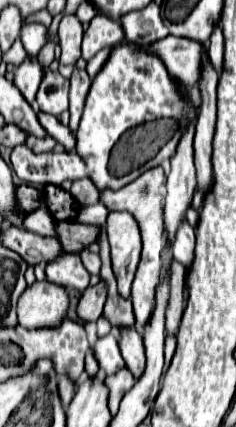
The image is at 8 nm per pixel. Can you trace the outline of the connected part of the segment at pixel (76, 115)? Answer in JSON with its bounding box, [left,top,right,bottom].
[68,68,92,132]

